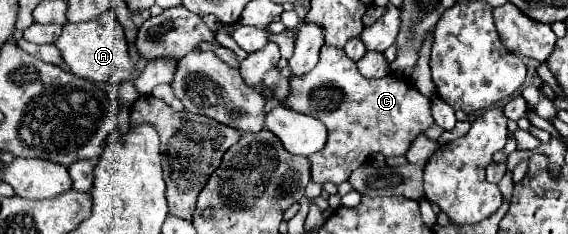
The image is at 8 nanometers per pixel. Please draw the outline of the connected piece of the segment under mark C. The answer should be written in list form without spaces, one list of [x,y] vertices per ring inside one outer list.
[[[322,46],[318,66],[290,80],[290,96],[286,106],[302,114],[314,116],[328,128],[328,142],[324,150],[312,154],[312,180],[318,184],[342,184],[352,170],[362,166],[372,154],[406,156],[412,142],[424,134],[432,124],[432,100],[420,94],[412,82],[400,82],[392,76],[370,80],[364,78],[344,50]]]

